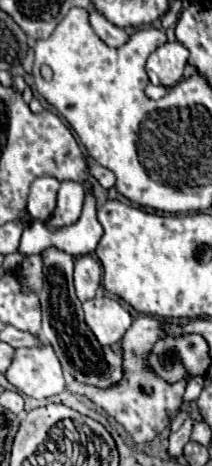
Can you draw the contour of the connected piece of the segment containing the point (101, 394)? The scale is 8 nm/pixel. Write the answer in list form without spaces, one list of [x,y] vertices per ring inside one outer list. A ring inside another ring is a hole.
[[[140,315],[138,319],[132,321],[130,329],[122,337],[122,365],[124,365],[124,377],[106,389],[94,387],[80,383],[84,395],[102,407],[112,419],[116,419],[126,433],[134,439],[134,443],[150,443],[156,439],[176,417],[180,405],[182,405],[182,395],[184,395],[184,379],[176,383],[168,383],[162,377],[158,377],[150,365],[148,365],[148,355],[154,347],[154,343],[162,337],[168,337],[168,331],[164,331],[164,321],[152,319],[148,315]]]

